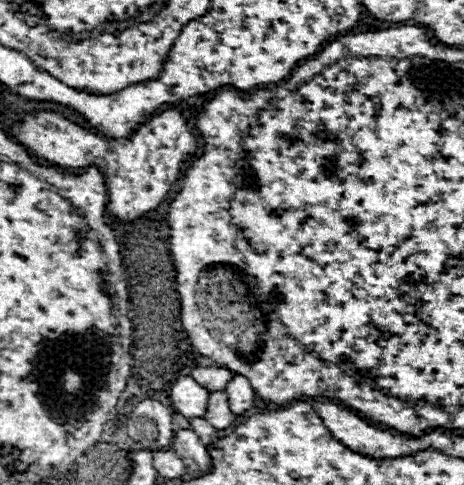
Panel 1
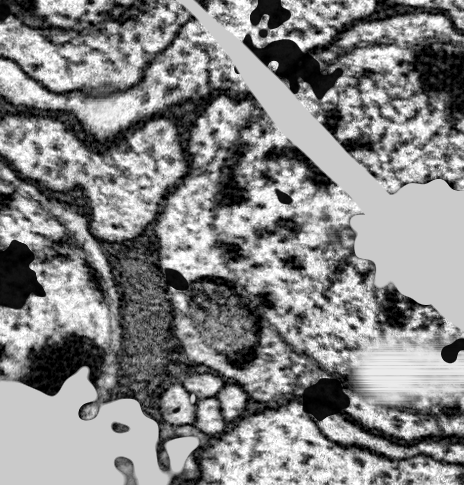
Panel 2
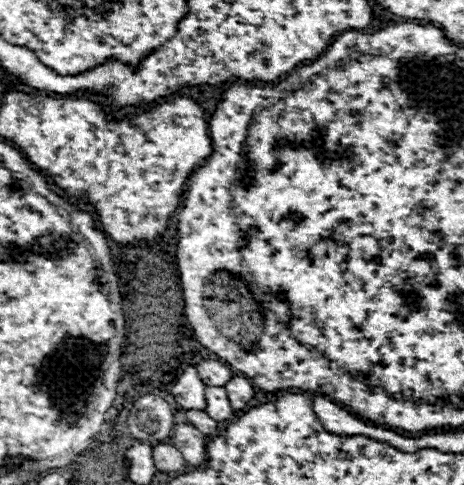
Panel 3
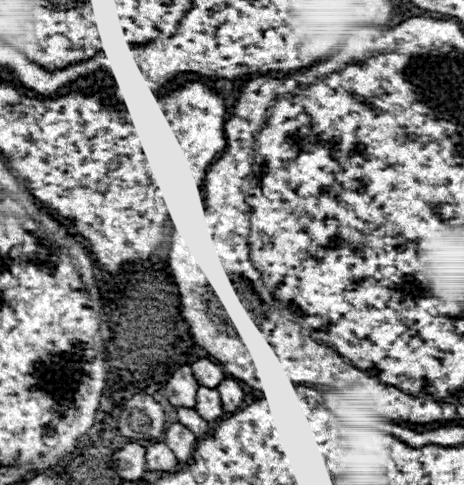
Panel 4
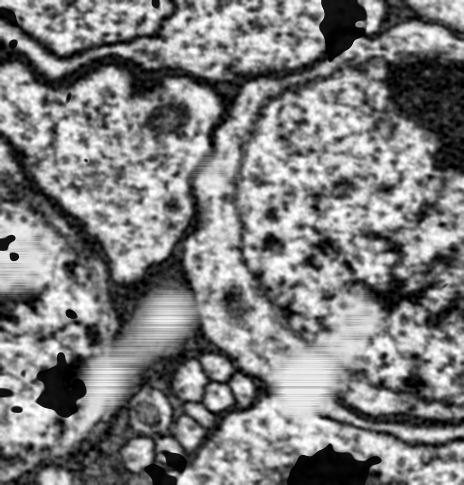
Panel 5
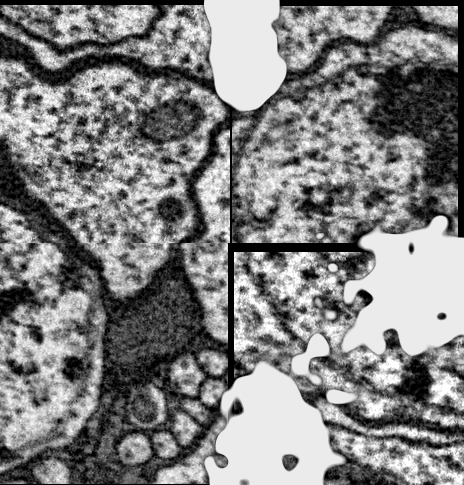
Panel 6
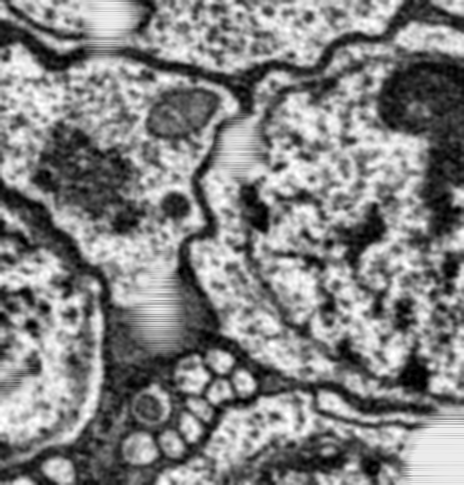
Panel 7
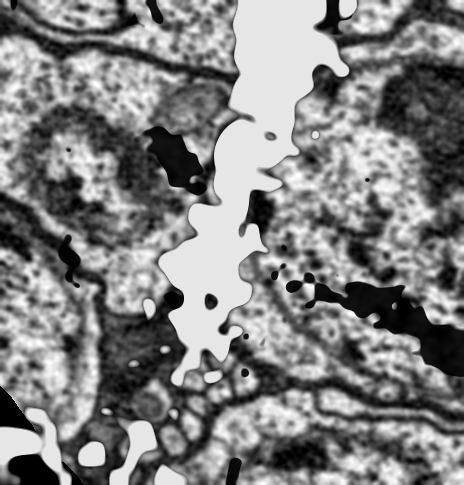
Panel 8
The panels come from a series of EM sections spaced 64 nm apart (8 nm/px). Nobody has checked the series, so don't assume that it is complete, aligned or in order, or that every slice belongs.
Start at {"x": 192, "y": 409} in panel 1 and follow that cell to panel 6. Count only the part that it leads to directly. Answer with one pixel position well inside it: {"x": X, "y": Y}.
{"x": 185, "y": 375}

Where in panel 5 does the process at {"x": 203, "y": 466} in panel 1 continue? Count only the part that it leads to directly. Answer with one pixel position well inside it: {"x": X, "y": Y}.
{"x": 192, "y": 437}

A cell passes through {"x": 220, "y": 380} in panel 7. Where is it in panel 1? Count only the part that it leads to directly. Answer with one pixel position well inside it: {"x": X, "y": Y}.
{"x": 219, "y": 414}

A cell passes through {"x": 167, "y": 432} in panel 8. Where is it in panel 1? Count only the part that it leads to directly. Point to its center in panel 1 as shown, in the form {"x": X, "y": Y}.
{"x": 167, "y": 463}

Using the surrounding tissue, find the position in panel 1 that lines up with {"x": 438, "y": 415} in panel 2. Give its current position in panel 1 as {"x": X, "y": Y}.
{"x": 447, "y": 406}

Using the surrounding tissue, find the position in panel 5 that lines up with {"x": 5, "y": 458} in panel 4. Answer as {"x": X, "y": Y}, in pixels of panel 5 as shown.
{"x": 17, "y": 453}

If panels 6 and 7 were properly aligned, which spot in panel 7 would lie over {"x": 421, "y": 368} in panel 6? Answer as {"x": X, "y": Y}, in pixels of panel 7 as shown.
{"x": 419, "y": 359}

